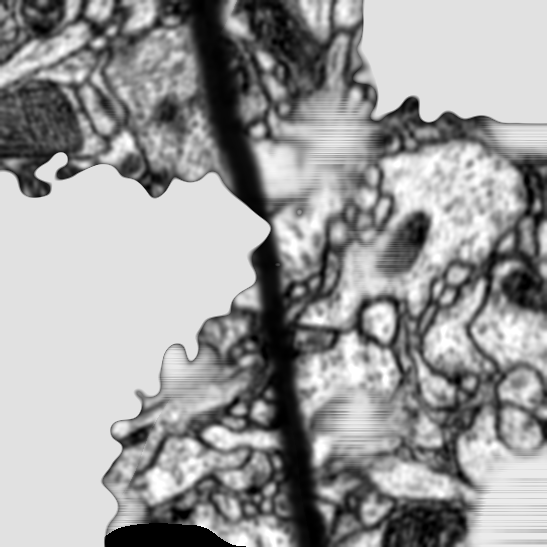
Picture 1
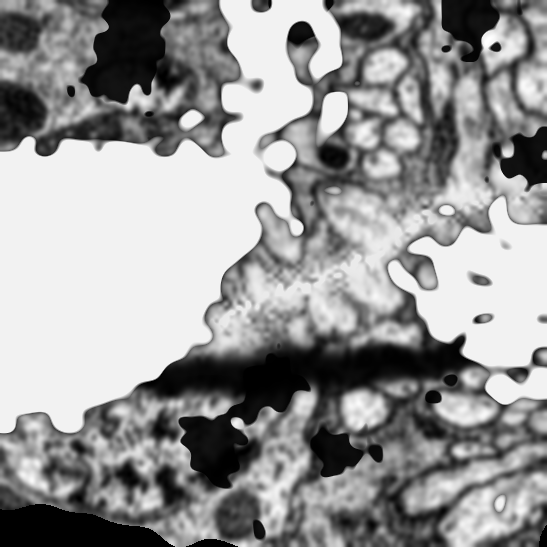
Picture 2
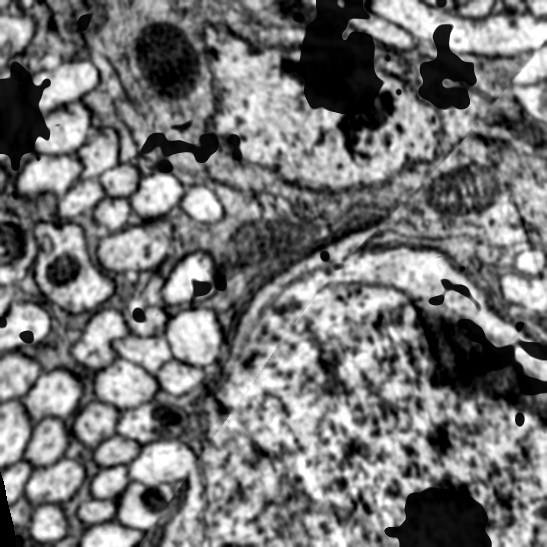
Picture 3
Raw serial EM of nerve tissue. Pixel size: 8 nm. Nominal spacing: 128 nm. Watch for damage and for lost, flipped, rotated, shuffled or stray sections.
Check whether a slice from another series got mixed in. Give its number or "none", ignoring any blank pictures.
1

